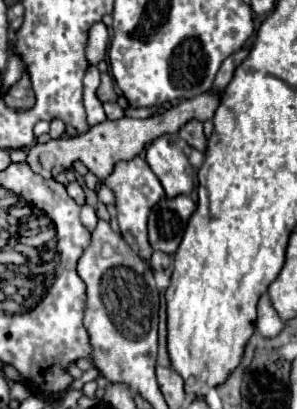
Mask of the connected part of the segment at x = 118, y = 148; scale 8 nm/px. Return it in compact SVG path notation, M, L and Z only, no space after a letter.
M206 91L202 95L196 95L192 99L182 101L180 105L168 109L164 115L160 117L148 117L148 119L132 119L132 117L124 117L118 121L102 121L100 125L90 127L86 133L76 135L76 137L60 137L60 139L50 139L48 143L36 143L34 147L28 149L28 157L26 163L32 167L34 173L42 175L42 177L56 177L58 173L66 171L72 167L74 161L82 161L88 171L92 171L100 181L106 179L106 175L110 175L110 171L114 169L114 163L122 161L122 159L134 159L148 143L152 143L154 139L166 135L166 133L178 133L188 121L198 119L198 121L206 121L212 119L216 107L220 103L220 95Z

